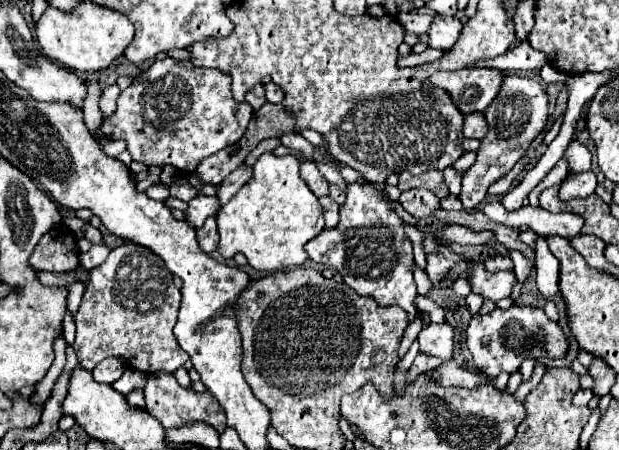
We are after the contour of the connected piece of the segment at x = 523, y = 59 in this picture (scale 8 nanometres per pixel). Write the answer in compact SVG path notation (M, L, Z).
M521 42L519 46L509 48L503 56L497 56L495 60L483 60L473 66L489 66L489 68L499 68L501 72L509 70L537 70L547 64L547 58L543 52L531 48L529 42Z

